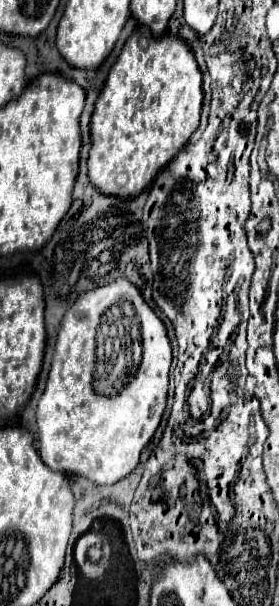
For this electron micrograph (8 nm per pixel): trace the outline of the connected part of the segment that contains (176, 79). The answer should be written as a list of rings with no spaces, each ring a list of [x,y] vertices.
[[[138,27],[126,41],[118,61],[112,65],[106,85],[100,91],[90,123],[92,147],[88,159],[88,177],[102,195],[138,197],[154,177],[176,157],[176,153],[190,141],[200,125],[202,109],[202,73],[186,41],[162,35],[154,37],[146,27]]]

